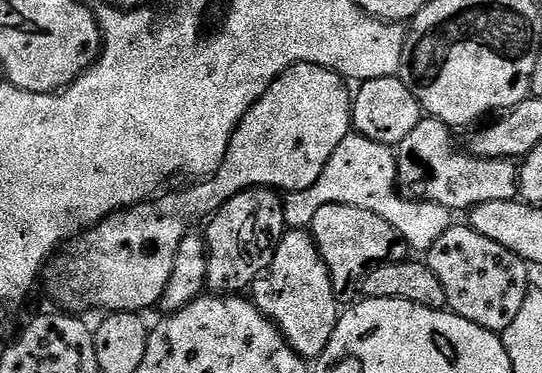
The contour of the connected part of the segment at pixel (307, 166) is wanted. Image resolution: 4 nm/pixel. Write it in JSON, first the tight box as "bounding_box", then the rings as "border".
{"bounding_box":[46,63,352,313],"border":[[[296,63],[282,72],[237,124],[222,165],[215,175],[201,182],[204,183],[201,187],[176,191],[173,195],[161,194],[143,203],[135,203],[133,207],[115,211],[113,215],[107,215],[97,227],[91,227],[75,239],[69,239],[51,256],[46,267],[46,279],[48,275],[48,291],[52,294],[53,301],[60,306],[57,308],[68,313],[84,313],[80,311],[88,311],[91,307],[101,307],[104,313],[144,313],[147,307],[155,308],[166,289],[166,281],[170,281],[174,253],[190,231],[188,219],[184,216],[188,203],[219,205],[249,187],[271,187],[280,193],[310,189],[318,177],[322,176],[334,149],[338,149],[342,140],[351,134],[352,93],[347,87],[347,82],[338,73],[322,65]]]}

